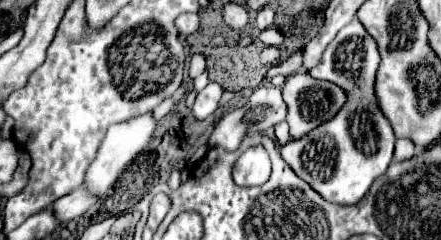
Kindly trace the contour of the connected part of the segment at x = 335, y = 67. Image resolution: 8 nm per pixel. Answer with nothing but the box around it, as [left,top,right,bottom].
[282,18,396,206]

